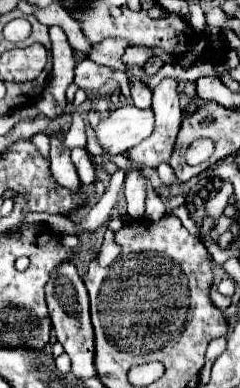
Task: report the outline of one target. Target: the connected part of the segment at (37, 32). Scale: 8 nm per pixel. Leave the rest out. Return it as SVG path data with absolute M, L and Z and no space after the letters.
M29 16L27 20L29 20L29 22L31 22L31 26L33 26L33 32L31 32L31 36L29 36L27 44L39 42L39 44L43 44L47 50L51 50L51 40L49 40L49 30L47 30L47 26L39 24L39 22L37 22L37 18L33 18L33 16Z

